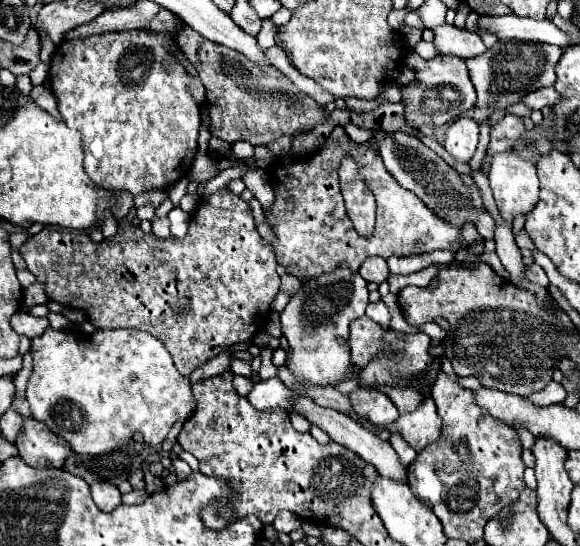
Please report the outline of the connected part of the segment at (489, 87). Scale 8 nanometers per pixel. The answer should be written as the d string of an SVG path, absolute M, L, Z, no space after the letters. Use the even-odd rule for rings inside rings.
M499 40L493 48L477 58L465 60L469 74L475 74L473 86L477 88L477 104L475 104L475 120L489 120L493 126L505 116L505 106L519 102L527 92L553 86L555 84L555 64L559 62L563 50L559 46L541 44L541 42L521 42L521 40ZM507 74L507 82L505 82ZM507 84L507 98L505 98Z

